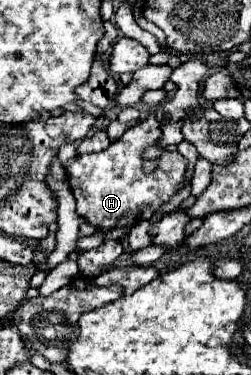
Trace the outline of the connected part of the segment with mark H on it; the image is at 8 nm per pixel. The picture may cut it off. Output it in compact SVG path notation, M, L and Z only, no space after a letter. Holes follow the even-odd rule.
M149 114L145 116L143 122L125 130L125 134L119 140L111 142L109 148L95 154L77 154L73 160L67 162L65 166L67 182L77 200L77 214L85 222L95 226L97 230L123 228L125 234L121 236L121 240L125 240L127 234L131 232L131 226L139 222L143 210L151 210L153 214L157 214L161 206L169 202L173 194L177 194L177 190L183 184L187 160L175 150L167 152L165 148L161 148L159 146L161 136L163 136L161 124L157 122L155 114ZM149 146L161 148L163 154L155 158L157 168L147 174L143 172L145 162L143 152Z

